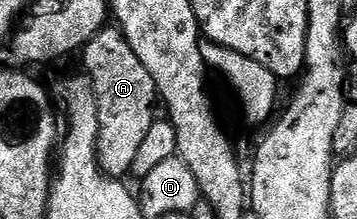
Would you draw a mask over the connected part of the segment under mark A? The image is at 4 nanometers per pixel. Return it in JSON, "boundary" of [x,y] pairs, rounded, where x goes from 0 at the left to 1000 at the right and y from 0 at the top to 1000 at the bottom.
{"boundary":[[[303,119],[289,128],[275,155],[227,224],[232,256],[230,324],[241,333],[255,370],[255,411],[266,429],[266,479],[272,484],[272,648],[266,653],[266,717],[277,744],[277,772],[297,804],[345,813],[364,790],[367,763],[401,635],[412,621],[417,575],[440,539],[434,511],[434,457],[440,475],[440,425],[429,338],[395,301],[395,265],[373,247],[373,210],[345,169],[342,142],[331,123]]]}

